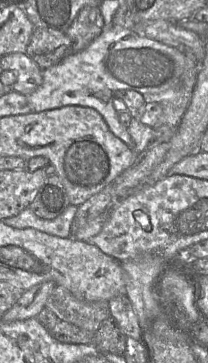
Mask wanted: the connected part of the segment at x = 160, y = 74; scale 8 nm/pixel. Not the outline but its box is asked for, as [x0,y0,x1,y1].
[27,27,186,149]

